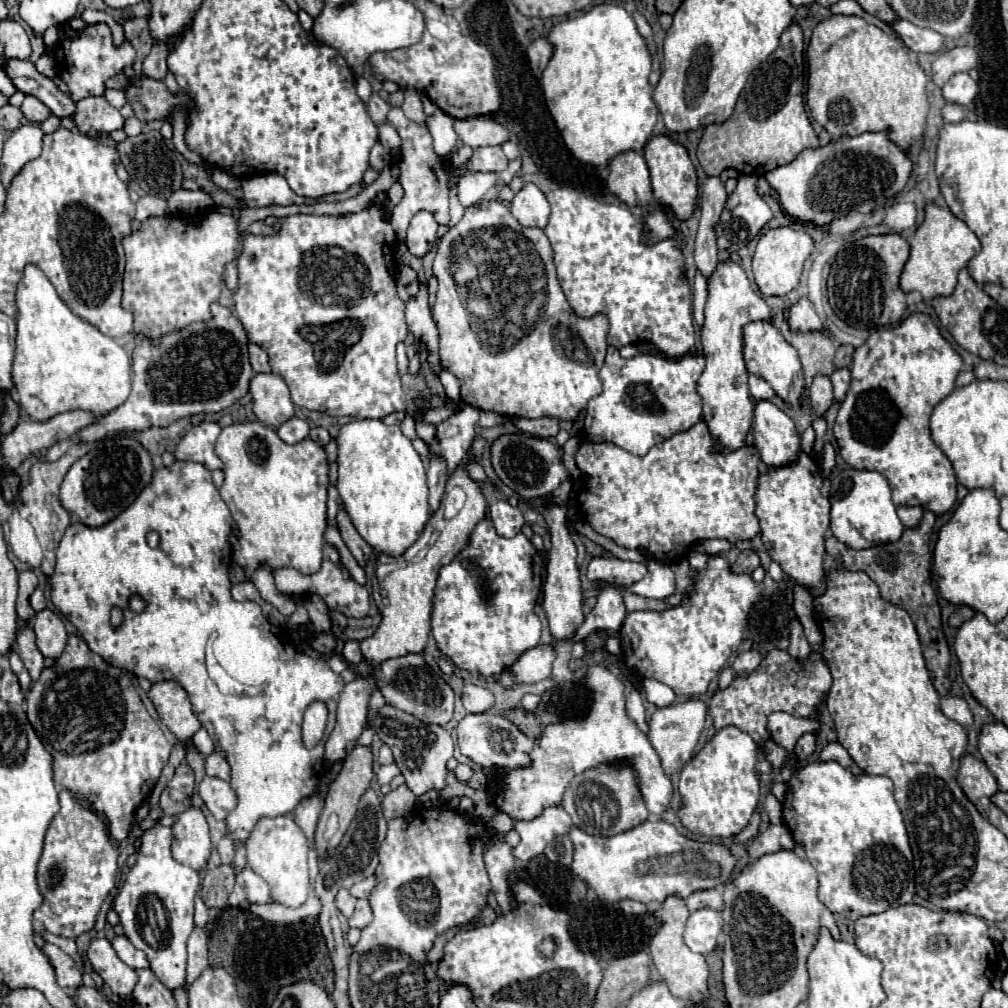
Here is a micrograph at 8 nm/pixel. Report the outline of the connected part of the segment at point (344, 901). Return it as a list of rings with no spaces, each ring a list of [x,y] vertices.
[[[339,889],[339,893],[335,895],[335,907],[345,915],[345,917],[351,917],[353,915],[353,909],[355,909],[355,897],[351,893],[347,893],[345,889]]]

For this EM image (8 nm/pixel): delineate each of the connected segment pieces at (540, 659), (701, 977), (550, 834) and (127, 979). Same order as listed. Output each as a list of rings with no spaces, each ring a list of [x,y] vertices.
[[[537,645],[533,649],[527,649],[509,669],[505,669],[497,683],[505,689],[513,689],[523,683],[537,683],[551,675],[551,665],[557,657],[555,645]]]
[[[671,897],[667,899],[659,911],[655,911],[655,917],[663,923],[659,927],[659,931],[653,935],[651,939],[651,957],[653,963],[659,971],[659,975],[663,977],[663,981],[667,983],[669,991],[679,997],[679,999],[687,999],[687,1001],[705,1001],[709,997],[709,987],[707,987],[707,979],[709,979],[709,969],[705,963],[705,957],[701,953],[691,951],[685,941],[683,941],[683,931],[685,931],[685,921],[689,917],[687,905],[683,899],[679,897]]]
[[[545,807],[543,813],[531,821],[513,821],[513,829],[521,837],[519,845],[513,847],[513,857],[531,861],[543,853],[549,841],[565,835],[567,827],[571,827],[571,817],[561,807]]]
[[[93,939],[87,951],[87,957],[93,969],[103,977],[109,989],[119,997],[129,997],[137,983],[137,973],[129,965],[125,965],[113,945],[107,939]]]

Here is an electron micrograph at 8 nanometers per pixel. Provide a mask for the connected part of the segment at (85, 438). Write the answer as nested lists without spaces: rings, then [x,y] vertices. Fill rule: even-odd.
[[[211,305],[211,319],[191,323],[181,331],[167,333],[159,339],[141,339],[137,341],[137,347],[133,351],[133,391],[129,399],[117,407],[115,411],[103,415],[101,419],[89,423],[83,427],[75,437],[79,443],[95,443],[101,441],[107,435],[115,435],[121,431],[145,431],[153,425],[167,427],[175,423],[177,419],[197,415],[197,413],[211,413],[211,411],[223,411],[231,405],[235,405],[239,399],[243,399],[249,393],[249,381],[253,377],[249,355],[247,355],[247,333],[241,325],[241,321],[235,317],[235,313],[221,305]]]

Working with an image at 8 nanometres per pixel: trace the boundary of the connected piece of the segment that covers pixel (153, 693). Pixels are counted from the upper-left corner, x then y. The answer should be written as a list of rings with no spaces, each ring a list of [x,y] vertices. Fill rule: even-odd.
[[[175,681],[153,683],[147,695],[153,701],[163,725],[179,741],[189,741],[201,729],[201,723],[187,699],[187,693],[179,683]]]

